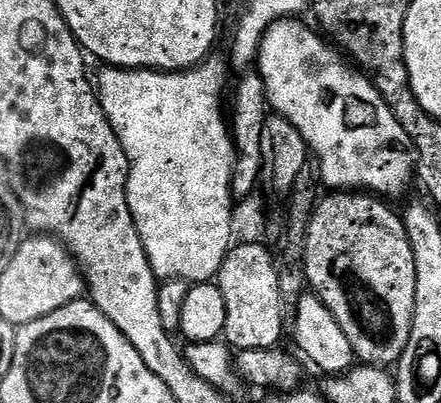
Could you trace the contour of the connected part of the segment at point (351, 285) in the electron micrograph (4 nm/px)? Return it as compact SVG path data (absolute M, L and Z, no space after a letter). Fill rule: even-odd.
M329 193L329 196L322 198L314 209L310 219L309 232L306 234L306 281L308 290L318 295L331 309L331 317L339 321L339 329L347 333L347 341L351 341L351 349L354 356L362 364L371 367L392 368L403 357L403 349L407 349L407 340L411 338L411 321L415 317L415 253L411 253L411 241L407 241L407 229L405 220L400 214L397 215L388 207L384 198L372 193Z

